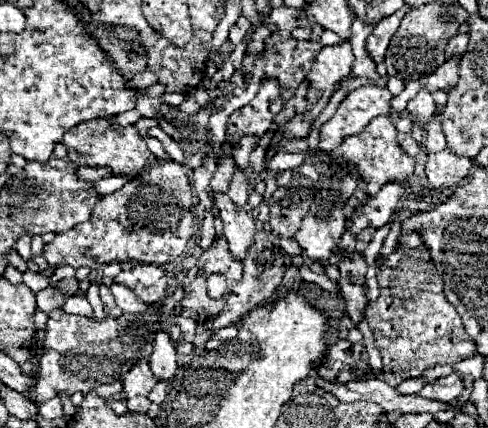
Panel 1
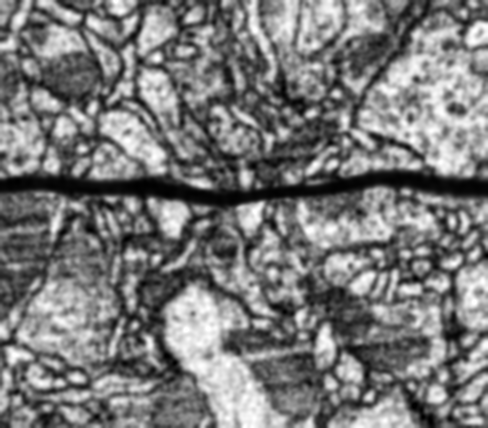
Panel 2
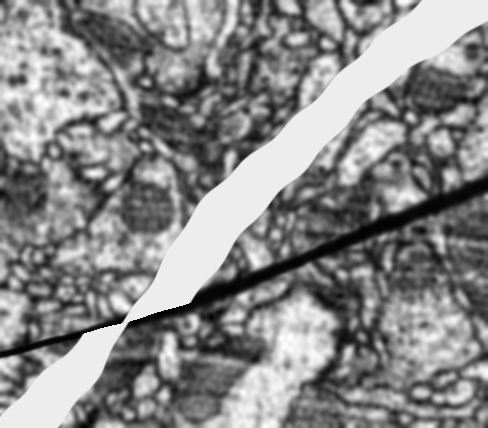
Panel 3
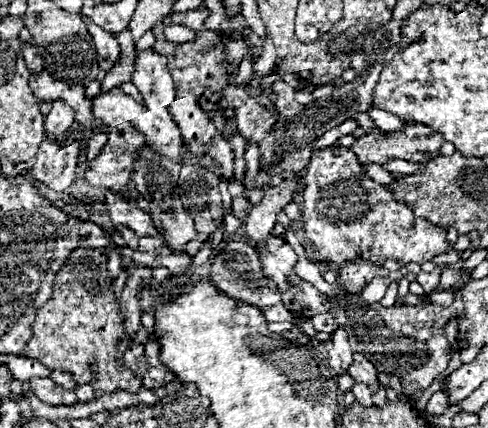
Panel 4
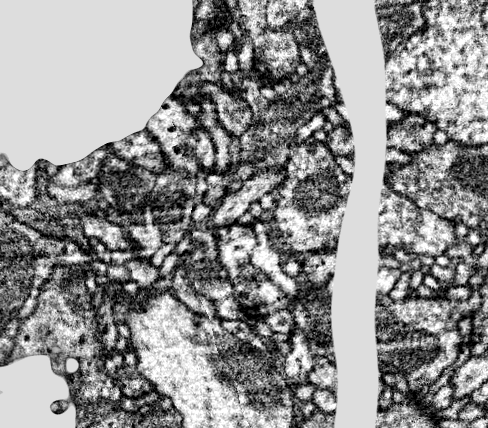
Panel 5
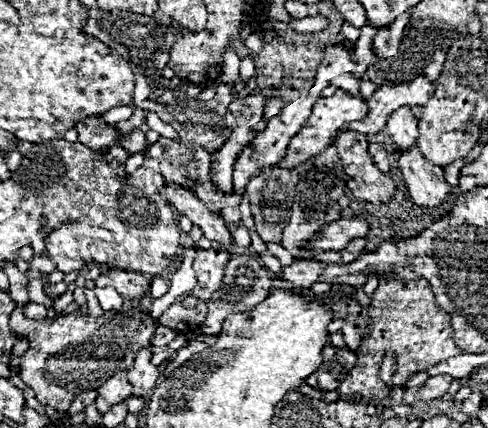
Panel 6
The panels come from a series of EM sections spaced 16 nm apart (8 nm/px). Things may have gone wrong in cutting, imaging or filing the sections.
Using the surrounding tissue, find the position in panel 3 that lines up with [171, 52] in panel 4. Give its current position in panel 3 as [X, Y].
[303, 56]

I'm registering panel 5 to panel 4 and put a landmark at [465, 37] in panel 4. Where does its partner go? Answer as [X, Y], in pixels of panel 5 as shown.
[466, 24]

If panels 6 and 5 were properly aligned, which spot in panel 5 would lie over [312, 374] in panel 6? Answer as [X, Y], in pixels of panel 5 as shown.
[146, 381]

